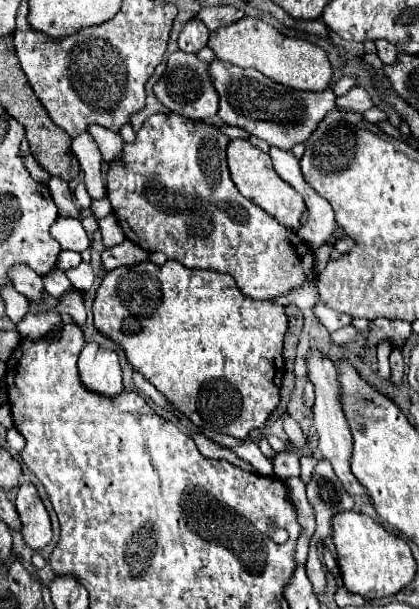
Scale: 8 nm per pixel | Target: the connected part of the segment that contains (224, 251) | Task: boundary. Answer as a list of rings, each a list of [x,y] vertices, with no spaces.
[[[179,113],[151,115],[139,129],[135,143],[123,145],[123,165],[109,165],[109,201],[113,201],[113,213],[125,237],[141,249],[149,253],[163,251],[169,259],[175,259],[185,267],[229,273],[243,295],[251,299],[273,299],[313,277],[313,253],[301,239],[297,239],[295,231],[279,227],[275,219],[237,191],[227,169],[227,143],[229,137],[221,133],[217,125],[187,119]]]

